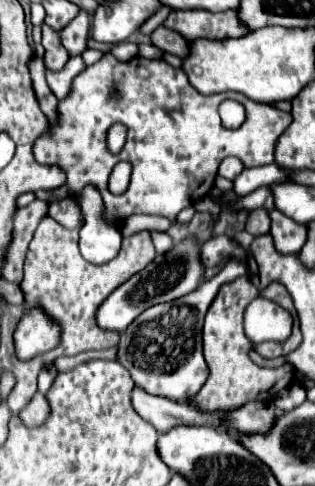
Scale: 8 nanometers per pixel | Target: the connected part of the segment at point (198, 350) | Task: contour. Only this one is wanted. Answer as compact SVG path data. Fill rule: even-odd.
M228 261L218 275L204 281L204 285L192 293L176 301L154 305L128 325L128 329L120 335L118 361L130 371L136 387L150 395L162 395L176 401L186 401L186 397L200 391L208 377L208 367L202 357L204 315L220 287L242 275L246 275L244 261Z

